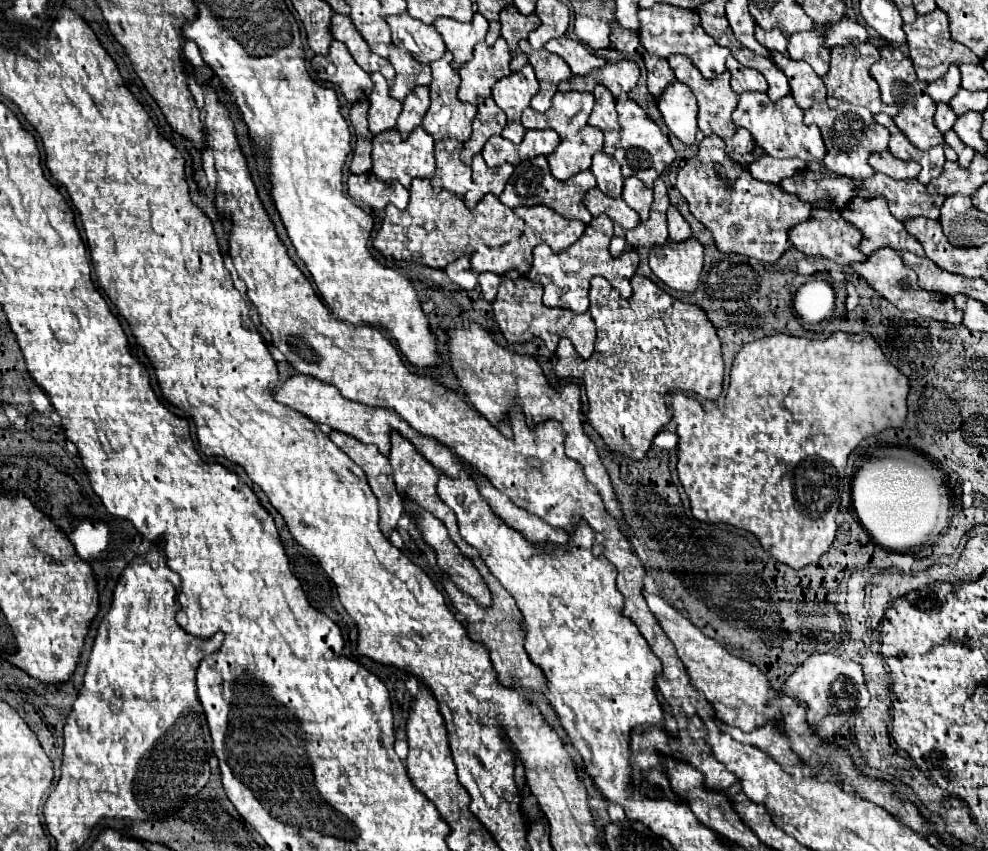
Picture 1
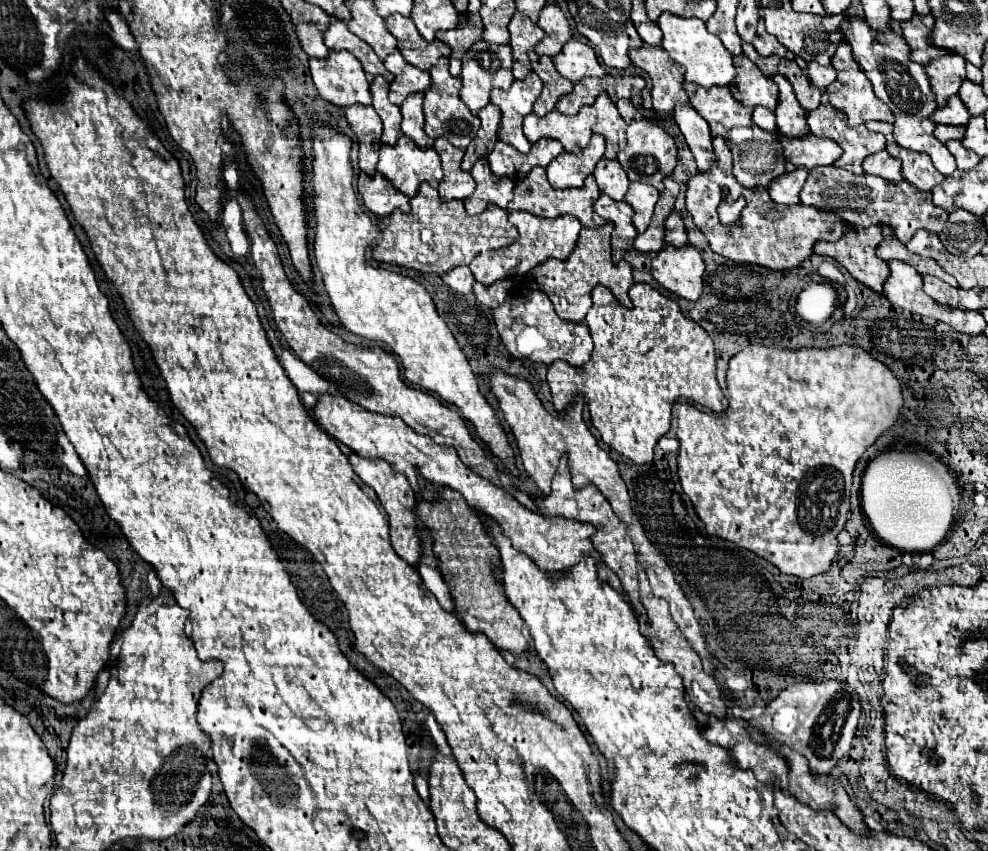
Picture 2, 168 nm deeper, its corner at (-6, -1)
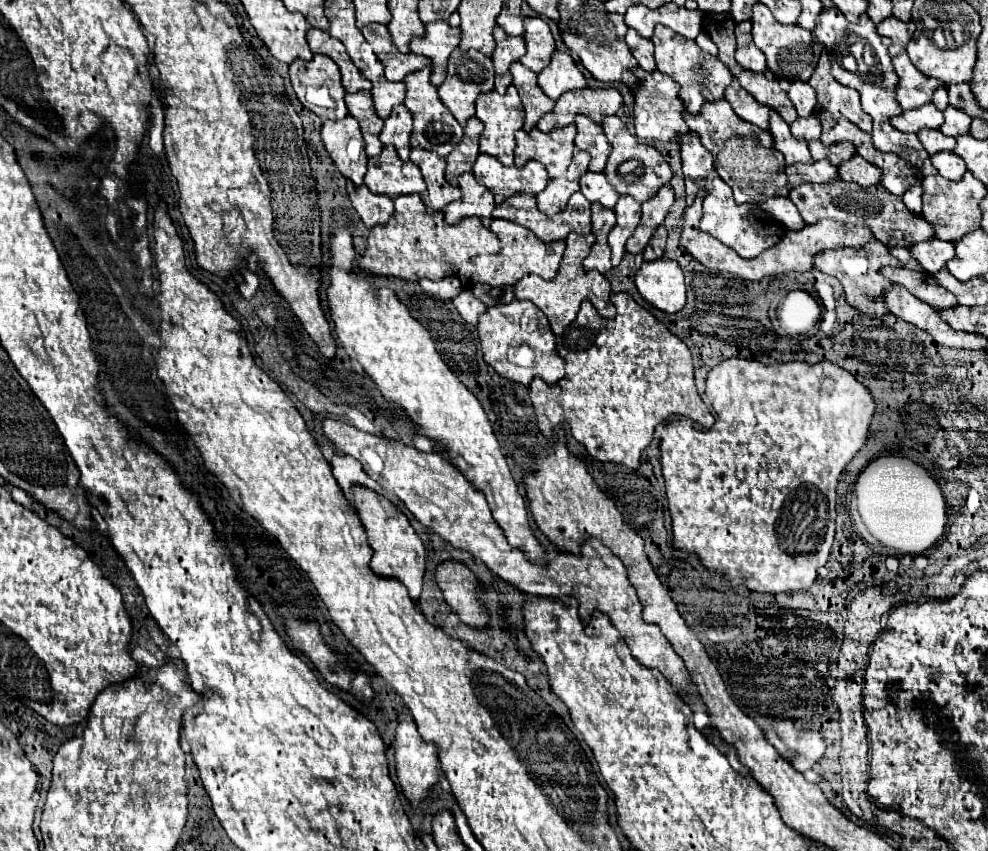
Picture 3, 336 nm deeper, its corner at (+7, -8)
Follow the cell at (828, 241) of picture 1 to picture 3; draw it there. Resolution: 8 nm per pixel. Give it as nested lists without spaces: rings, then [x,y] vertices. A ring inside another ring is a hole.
[[[874,240],[870,246],[866,246],[866,250],[850,250],[850,248],[824,250],[816,258],[816,268],[838,278],[844,286],[846,302],[852,308],[856,308],[858,312],[866,314],[868,318],[882,318],[888,314],[888,308],[884,304],[884,294],[892,286],[892,282],[880,274],[880,268],[884,268],[884,266],[904,266],[904,264],[900,260],[896,260],[890,254],[890,250],[878,240]]]

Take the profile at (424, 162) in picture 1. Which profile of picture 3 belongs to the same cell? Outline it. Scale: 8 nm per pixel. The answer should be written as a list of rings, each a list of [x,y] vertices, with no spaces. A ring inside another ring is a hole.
[[[384,146],[380,156],[368,160],[364,184],[374,194],[388,198],[396,198],[398,194],[426,194],[426,182],[422,182],[420,170],[412,162],[402,162],[394,146]]]

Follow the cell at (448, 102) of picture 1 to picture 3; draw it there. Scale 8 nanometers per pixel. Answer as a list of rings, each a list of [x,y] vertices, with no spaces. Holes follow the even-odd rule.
[[[426,66],[414,74],[408,74],[402,82],[406,82],[404,106],[412,112],[412,118],[414,118],[414,130],[410,134],[410,146],[434,150],[442,158],[448,156],[454,150],[454,146],[462,140],[464,132],[462,132],[462,126],[454,120],[454,116],[440,102],[440,98],[436,94],[436,86],[430,86],[430,66]]]

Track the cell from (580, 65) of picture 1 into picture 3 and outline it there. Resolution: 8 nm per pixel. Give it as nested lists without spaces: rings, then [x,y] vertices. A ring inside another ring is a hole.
[[[554,52],[550,64],[538,74],[538,86],[548,98],[558,100],[568,90],[586,88],[586,78],[568,52]]]

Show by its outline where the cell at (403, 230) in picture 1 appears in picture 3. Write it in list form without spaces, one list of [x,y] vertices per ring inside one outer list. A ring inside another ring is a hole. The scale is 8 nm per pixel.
[[[402,194],[394,200],[394,214],[390,216],[390,220],[370,230],[360,268],[376,276],[394,276],[404,280],[438,280],[456,274],[460,264],[476,254],[498,254],[498,250],[498,236],[482,226],[478,218],[464,218],[458,224],[446,224],[444,214],[428,210],[418,194]]]

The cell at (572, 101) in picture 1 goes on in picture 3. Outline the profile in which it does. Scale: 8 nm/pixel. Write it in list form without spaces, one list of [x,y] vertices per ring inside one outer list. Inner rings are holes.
[[[574,124],[552,130],[550,134],[544,134],[538,128],[534,128],[532,132],[518,130],[516,166],[524,166],[528,160],[536,160],[544,164],[550,180],[560,178],[574,156],[574,136],[576,136]]]

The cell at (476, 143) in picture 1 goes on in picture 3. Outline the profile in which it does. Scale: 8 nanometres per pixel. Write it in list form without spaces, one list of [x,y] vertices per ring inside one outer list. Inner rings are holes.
[[[472,116],[464,128],[464,138],[456,150],[446,158],[446,178],[450,184],[456,184],[456,176],[472,170],[472,162],[478,156],[478,140],[482,134],[482,122]]]

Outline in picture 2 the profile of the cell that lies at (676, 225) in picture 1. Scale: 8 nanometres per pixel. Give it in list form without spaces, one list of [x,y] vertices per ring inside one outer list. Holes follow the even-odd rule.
[[[671,211],[665,223],[665,241],[673,247],[683,247],[687,245],[687,231],[683,225],[683,219],[679,217],[677,211]]]

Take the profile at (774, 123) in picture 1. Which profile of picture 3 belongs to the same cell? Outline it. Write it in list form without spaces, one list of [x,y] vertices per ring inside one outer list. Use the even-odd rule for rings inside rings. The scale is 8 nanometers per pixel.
[[[818,160],[818,162],[812,162],[812,164],[796,164],[796,172],[800,174],[800,178],[804,182],[820,182],[820,184],[826,184],[826,182],[832,182],[832,180],[838,180],[838,168],[826,160]]]

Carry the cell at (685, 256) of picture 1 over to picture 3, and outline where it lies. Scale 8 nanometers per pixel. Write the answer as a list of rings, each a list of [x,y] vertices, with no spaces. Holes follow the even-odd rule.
[[[668,258],[644,262],[636,274],[636,288],[648,304],[668,314],[680,312],[686,304],[684,274],[680,266]]]

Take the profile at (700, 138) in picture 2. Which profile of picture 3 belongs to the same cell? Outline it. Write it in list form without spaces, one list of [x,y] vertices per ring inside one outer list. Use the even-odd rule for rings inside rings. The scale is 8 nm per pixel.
[[[688,132],[682,136],[680,152],[682,152],[682,172],[686,178],[688,206],[694,202],[694,198],[700,190],[706,192],[702,203],[700,226],[698,226],[700,232],[706,232],[706,234],[714,236],[716,240],[720,240],[722,244],[734,248],[738,252],[738,256],[742,256],[742,258],[756,258],[760,252],[764,252],[780,242],[780,238],[784,236],[784,226],[756,204],[736,204],[734,202],[730,186],[718,176],[718,172],[714,168],[712,154],[700,144],[700,138],[694,132]]]

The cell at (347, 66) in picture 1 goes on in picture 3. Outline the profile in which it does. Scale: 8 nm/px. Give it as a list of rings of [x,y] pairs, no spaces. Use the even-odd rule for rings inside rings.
[[[318,54],[310,62],[294,60],[290,64],[290,80],[292,80],[292,88],[298,96],[298,100],[302,102],[302,106],[306,106],[316,116],[320,116],[324,120],[342,120],[344,116],[348,116],[348,108],[344,104],[346,92],[342,90],[342,84],[340,84],[338,66],[334,66],[334,62],[330,58]]]

